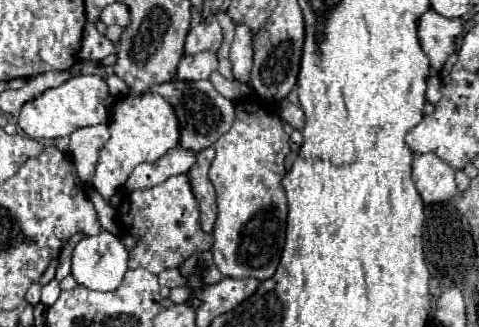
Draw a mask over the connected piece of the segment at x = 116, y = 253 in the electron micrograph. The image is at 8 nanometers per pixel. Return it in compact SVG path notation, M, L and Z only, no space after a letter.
M102 230L98 236L86 236L76 244L72 254L72 276L80 286L110 292L122 284L126 272L128 272L128 250L114 234Z

